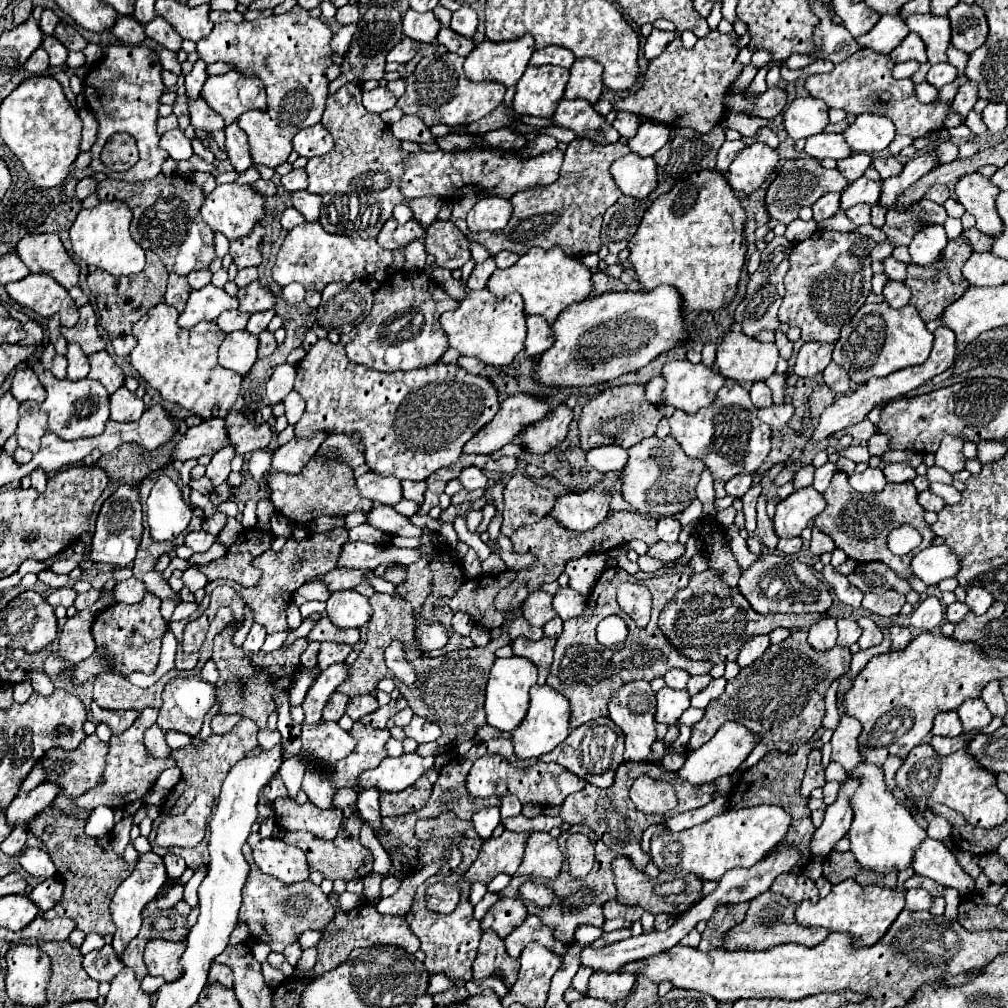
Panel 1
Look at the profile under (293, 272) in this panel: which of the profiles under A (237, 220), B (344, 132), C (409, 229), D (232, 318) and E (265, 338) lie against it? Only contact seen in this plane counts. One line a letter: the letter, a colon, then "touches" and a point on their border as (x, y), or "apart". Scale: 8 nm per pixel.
A: apart
B: touches (343, 235)
C: touches (381, 247)
D: apart
E: apart

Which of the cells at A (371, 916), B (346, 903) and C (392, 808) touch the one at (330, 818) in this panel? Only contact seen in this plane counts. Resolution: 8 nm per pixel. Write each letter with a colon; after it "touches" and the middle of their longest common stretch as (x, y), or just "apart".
A: apart
B: apart
C: apart

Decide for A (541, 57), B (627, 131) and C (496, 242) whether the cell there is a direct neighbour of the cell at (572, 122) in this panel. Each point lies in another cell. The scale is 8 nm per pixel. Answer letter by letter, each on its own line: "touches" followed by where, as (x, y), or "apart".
A: apart
B: touches (616, 129)
C: touches (596, 143)

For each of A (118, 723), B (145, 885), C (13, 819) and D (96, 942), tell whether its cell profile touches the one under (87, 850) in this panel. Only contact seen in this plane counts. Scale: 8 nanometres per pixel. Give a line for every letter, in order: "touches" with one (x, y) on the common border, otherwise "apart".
A: apart
B: touches (112, 896)
C: touches (36, 815)
D: touches (95, 933)

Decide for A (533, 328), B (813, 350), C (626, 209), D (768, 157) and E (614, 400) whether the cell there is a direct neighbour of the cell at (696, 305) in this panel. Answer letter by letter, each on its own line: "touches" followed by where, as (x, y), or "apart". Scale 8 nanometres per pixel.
A: apart
B: apart
C: touches (638, 224)
D: touches (728, 183)
E: apart

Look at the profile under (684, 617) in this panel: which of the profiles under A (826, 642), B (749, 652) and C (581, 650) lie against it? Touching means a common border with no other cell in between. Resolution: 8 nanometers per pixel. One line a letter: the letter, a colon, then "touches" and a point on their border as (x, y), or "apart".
A: touches (816, 622)
B: touches (747, 641)
C: touches (680, 651)

